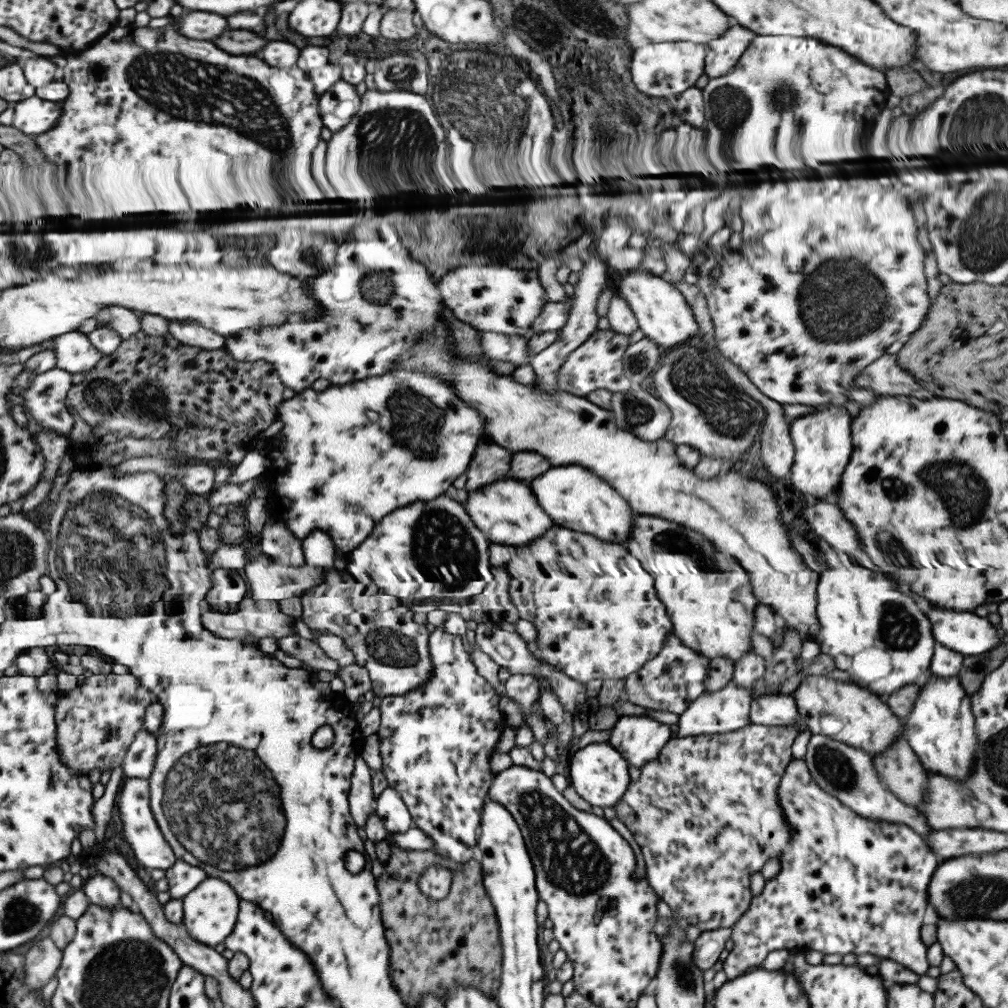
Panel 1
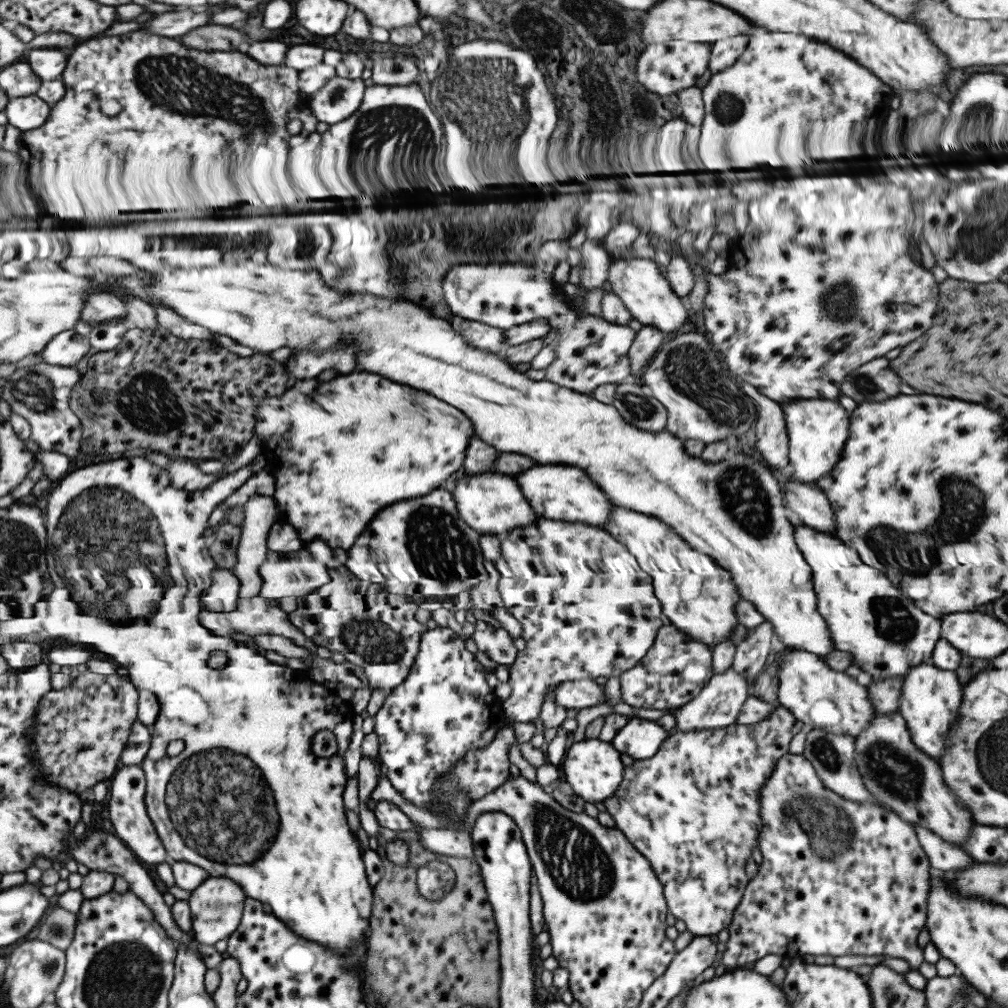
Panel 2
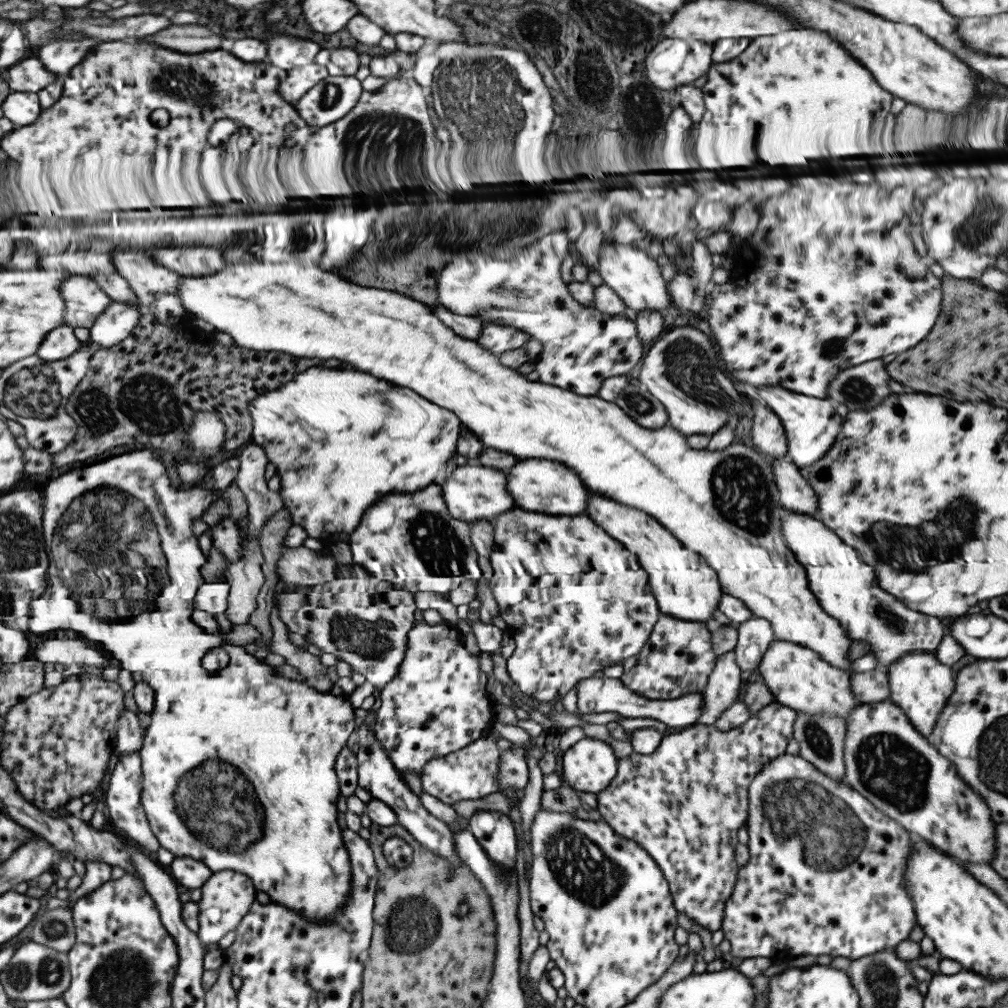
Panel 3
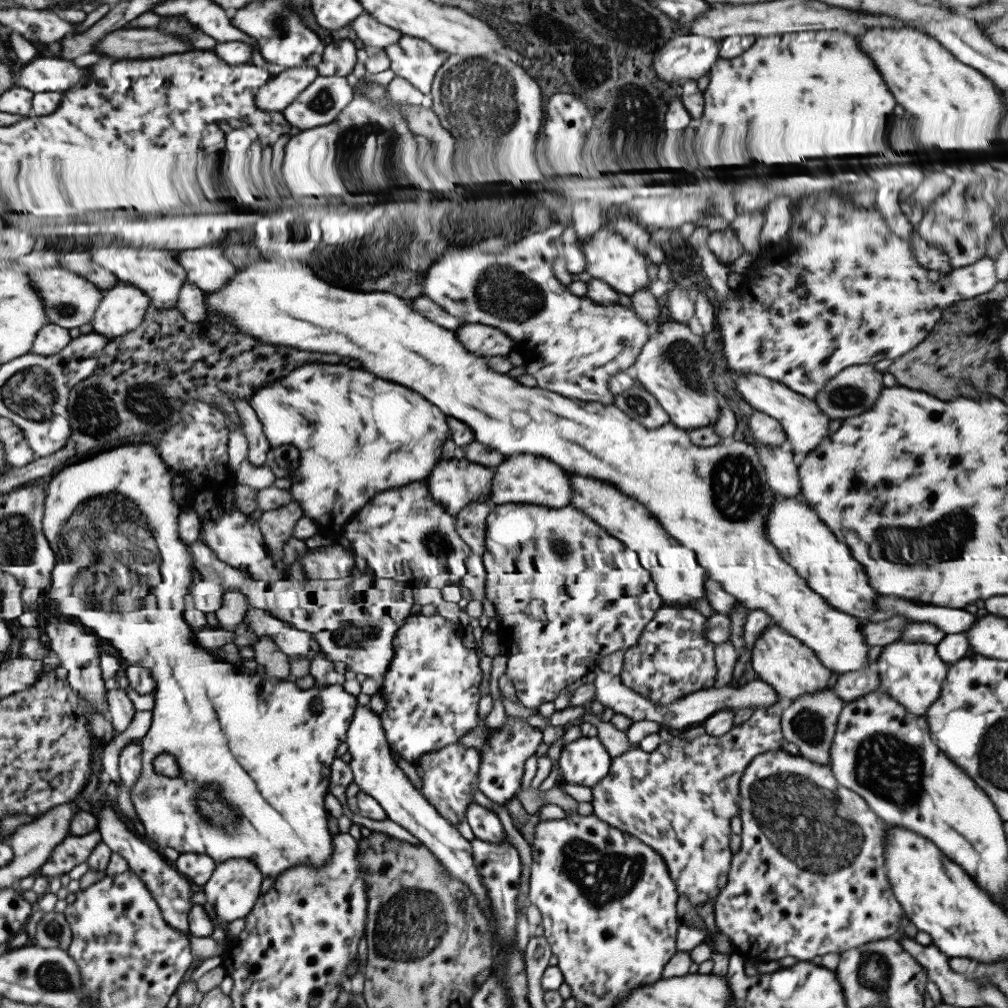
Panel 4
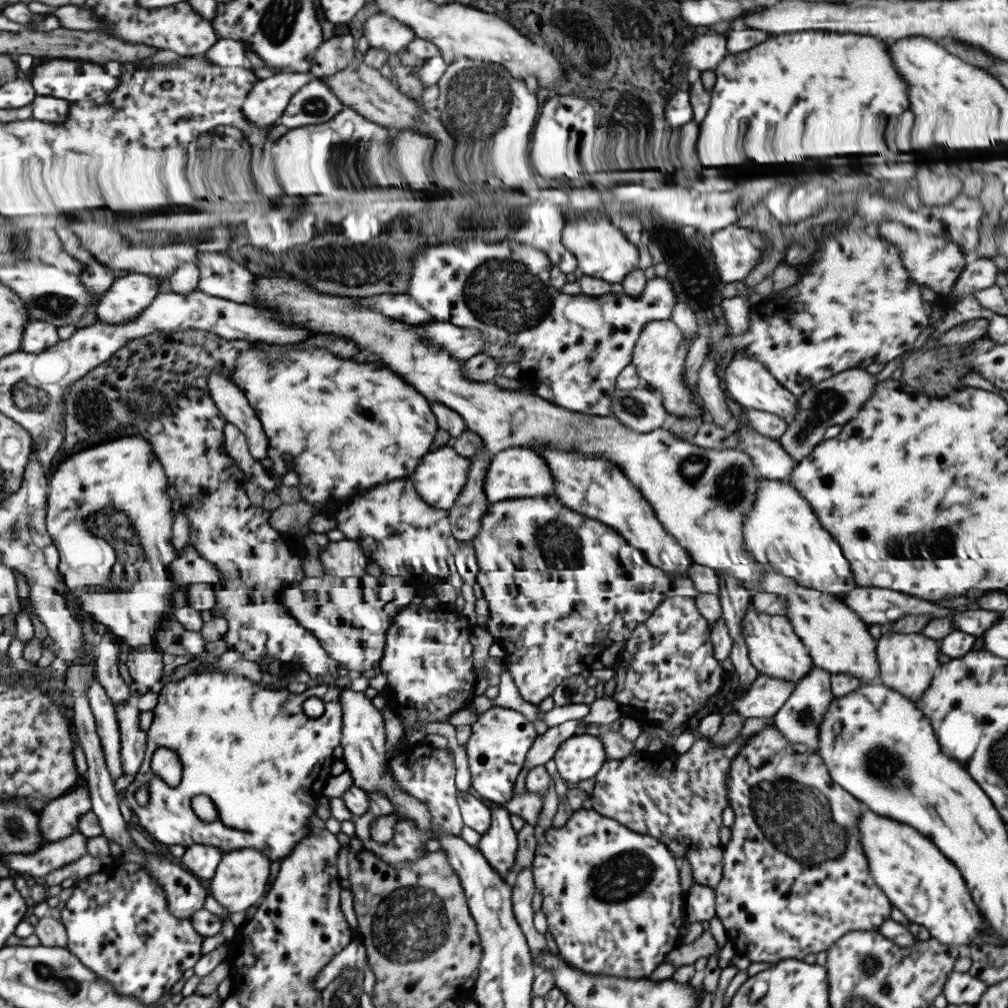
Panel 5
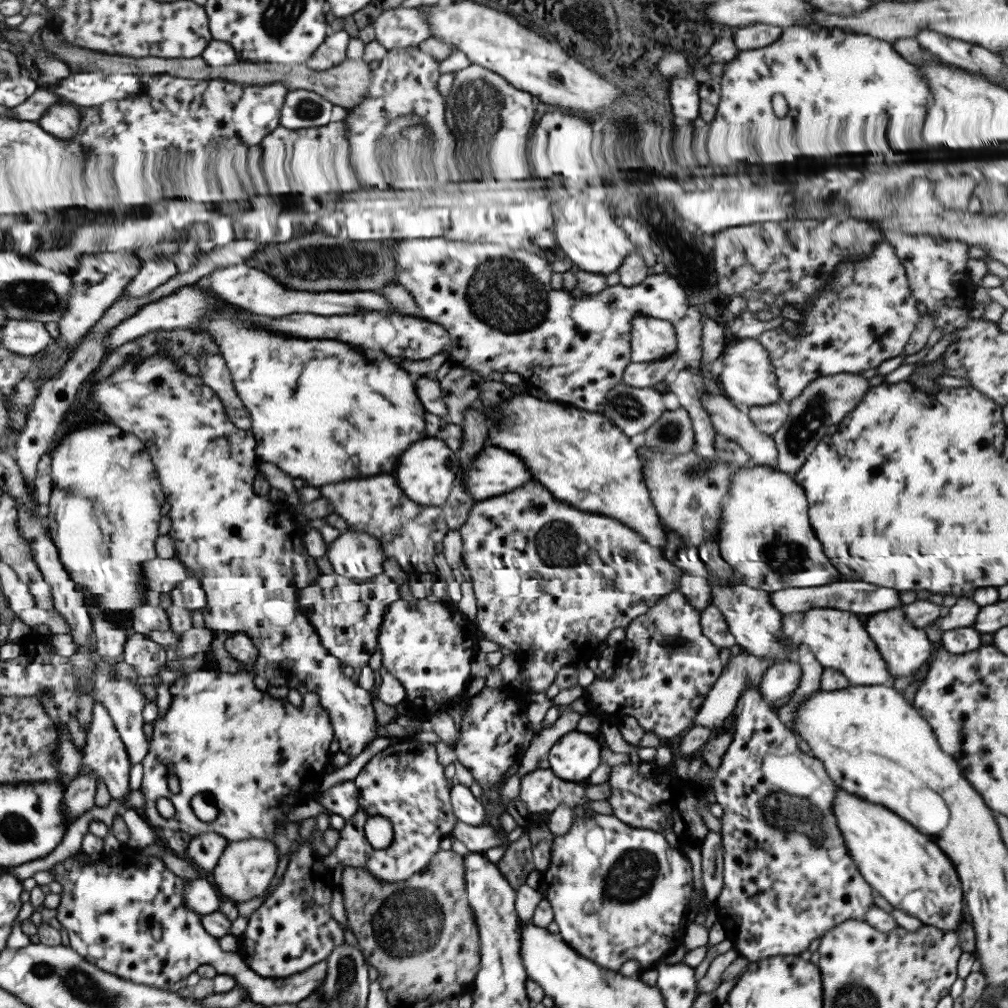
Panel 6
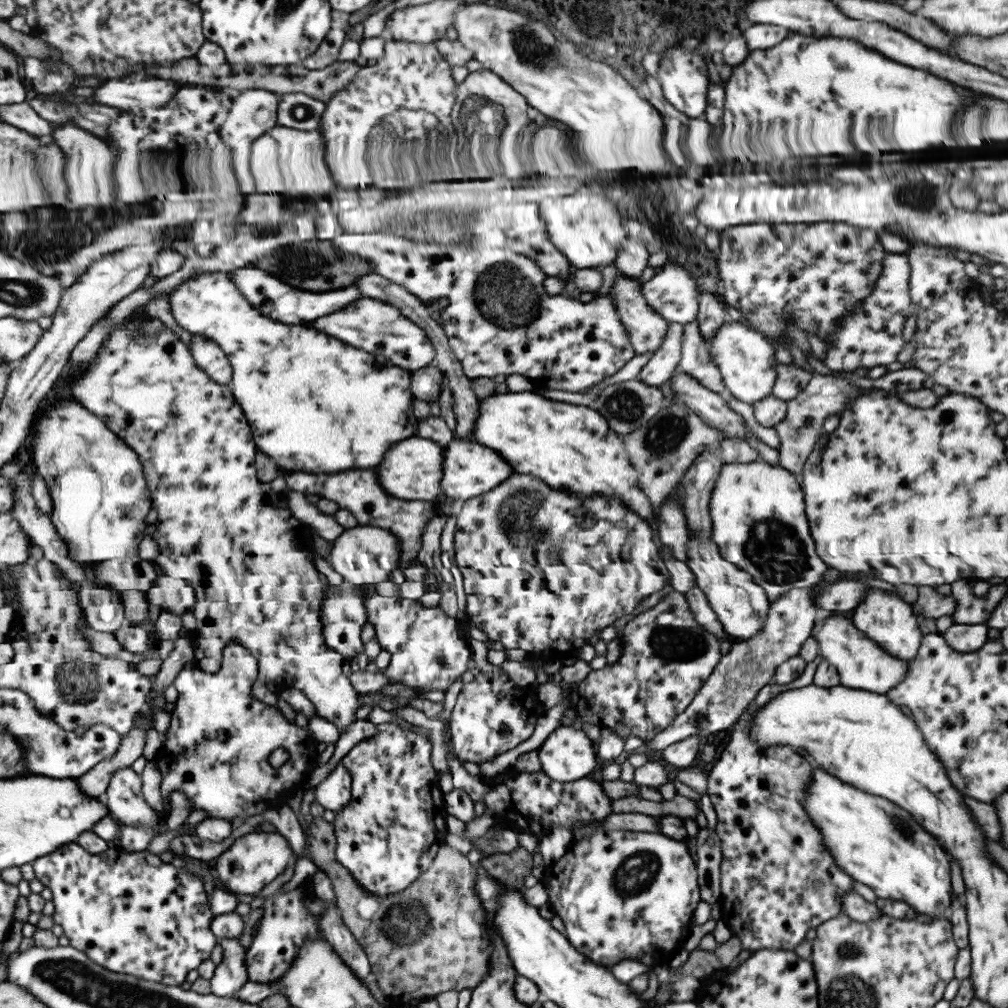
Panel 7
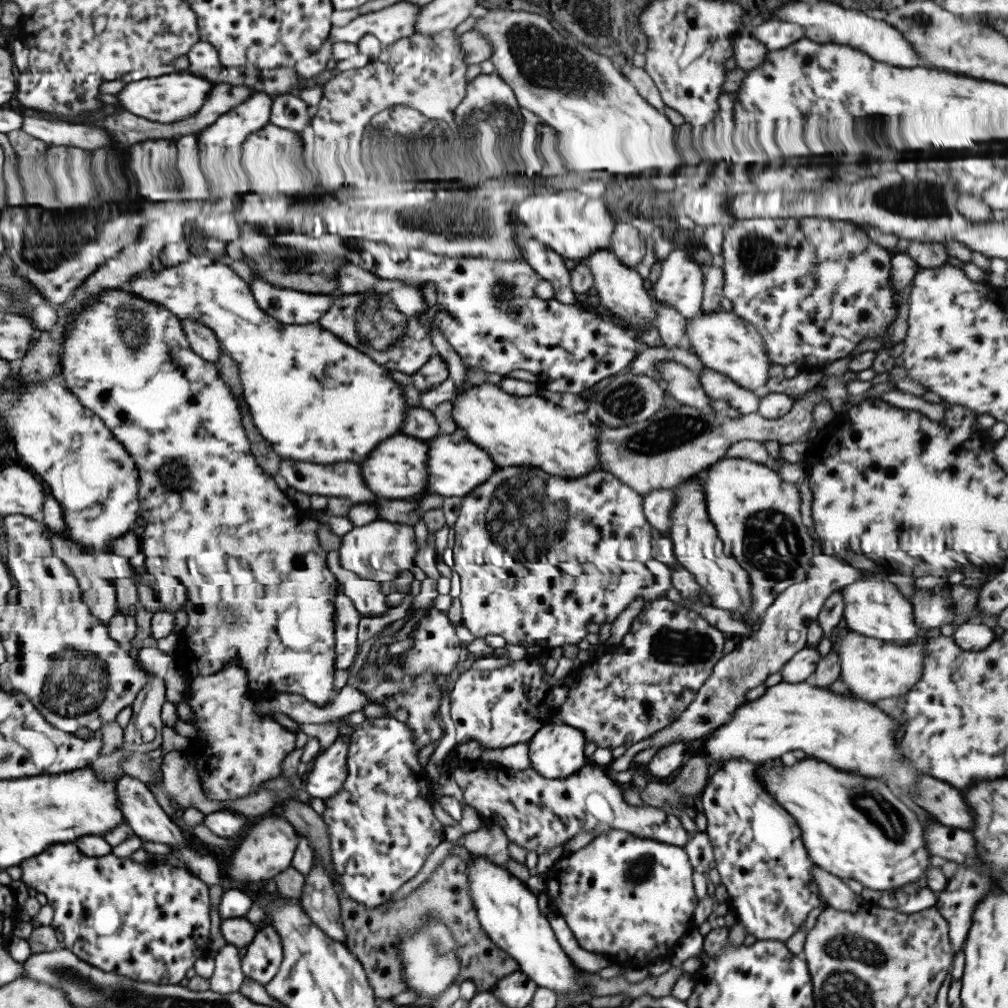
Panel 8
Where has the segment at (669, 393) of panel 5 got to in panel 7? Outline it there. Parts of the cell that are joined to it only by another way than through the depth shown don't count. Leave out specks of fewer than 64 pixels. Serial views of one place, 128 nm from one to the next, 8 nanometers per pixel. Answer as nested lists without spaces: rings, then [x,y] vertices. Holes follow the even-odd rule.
[[[617,272],[617,278],[615,278],[611,289],[607,293],[612,295],[612,302],[616,307],[617,315],[619,315],[619,321],[621,321],[628,334],[628,341],[635,355],[654,353],[659,348],[659,344],[663,342],[665,328],[667,328],[666,320],[661,318],[659,314],[655,314],[642,298],[640,294],[641,284],[638,278],[627,279]]]

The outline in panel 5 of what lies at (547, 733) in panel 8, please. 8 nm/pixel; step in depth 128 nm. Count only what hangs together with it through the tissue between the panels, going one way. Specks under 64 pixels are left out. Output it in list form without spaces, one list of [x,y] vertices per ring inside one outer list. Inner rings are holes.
[[[586,733],[567,738],[551,759],[557,775],[570,786],[595,777],[607,760],[598,738]]]

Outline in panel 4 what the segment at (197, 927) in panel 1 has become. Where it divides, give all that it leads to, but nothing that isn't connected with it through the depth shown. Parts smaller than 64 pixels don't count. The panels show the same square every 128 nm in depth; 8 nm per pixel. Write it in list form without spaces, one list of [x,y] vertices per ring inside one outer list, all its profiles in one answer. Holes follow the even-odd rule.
[[[231,858],[228,861],[222,861],[215,864],[215,868],[211,873],[211,876],[207,879],[207,882],[203,885],[203,893],[205,894],[205,902],[212,904],[213,910],[215,910],[215,916],[219,918],[219,925],[217,921],[213,921],[213,931],[211,931],[210,937],[215,941],[221,941],[223,939],[223,924],[227,922],[233,922],[237,918],[243,918],[247,916],[249,910],[259,893],[259,885],[261,884],[262,876],[259,874],[257,866],[251,860],[245,860],[245,858]]]

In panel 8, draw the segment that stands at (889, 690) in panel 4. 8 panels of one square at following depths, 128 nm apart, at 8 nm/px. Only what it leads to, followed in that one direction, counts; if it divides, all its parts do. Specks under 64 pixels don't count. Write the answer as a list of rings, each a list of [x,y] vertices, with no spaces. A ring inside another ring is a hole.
[[[861,578],[838,591],[843,599],[843,620],[846,627],[869,638],[893,642],[899,646],[909,644],[919,635],[913,623],[911,602],[899,593],[895,585],[877,578]]]

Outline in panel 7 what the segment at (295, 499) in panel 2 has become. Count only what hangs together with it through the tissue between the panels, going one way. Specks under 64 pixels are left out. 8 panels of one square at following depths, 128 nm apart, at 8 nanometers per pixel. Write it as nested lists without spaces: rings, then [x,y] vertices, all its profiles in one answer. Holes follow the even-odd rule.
[[[213,272],[211,274],[197,274],[193,279],[187,282],[177,284],[177,288],[167,295],[169,303],[169,311],[173,316],[173,320],[183,330],[187,330],[190,334],[201,334],[205,338],[209,338],[211,342],[215,342],[225,353],[231,368],[231,379],[227,384],[231,394],[233,394],[235,402],[241,406],[241,410],[250,426],[250,436],[254,440],[254,446],[257,446],[259,452],[263,452],[265,456],[269,456],[279,466],[283,472],[293,471],[305,472],[307,474],[335,474],[335,472],[343,472],[349,468],[373,468],[377,464],[381,464],[385,450],[389,450],[389,446],[393,446],[399,440],[413,437],[415,435],[415,424],[418,422],[416,416],[411,410],[411,402],[413,396],[410,391],[410,373],[399,369],[397,366],[390,364],[378,365],[373,356],[371,356],[371,366],[369,366],[369,354],[351,346],[345,346],[343,342],[337,342],[335,338],[329,338],[317,330],[309,330],[303,326],[286,325],[271,320],[267,316],[254,310],[246,301],[238,294],[233,282],[229,280],[228,274],[223,272]]]

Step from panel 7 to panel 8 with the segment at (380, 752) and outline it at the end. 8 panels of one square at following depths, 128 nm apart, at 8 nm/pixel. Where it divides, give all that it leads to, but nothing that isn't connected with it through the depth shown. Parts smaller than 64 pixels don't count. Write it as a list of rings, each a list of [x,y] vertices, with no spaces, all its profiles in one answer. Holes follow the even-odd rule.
[[[377,718],[377,719],[366,719],[362,724],[353,726],[353,732],[348,740],[347,748],[347,760],[346,770],[347,777],[344,781],[344,786],[341,790],[337,791],[337,794],[333,794],[331,798],[323,800],[324,810],[321,813],[321,819],[325,823],[325,829],[329,834],[329,845],[331,857],[331,866],[333,867],[333,873],[335,873],[335,883],[337,887],[343,889],[343,893],[348,897],[351,897],[353,901],[365,905],[365,907],[376,907],[385,902],[395,890],[397,890],[402,884],[405,884],[407,880],[413,878],[423,864],[427,855],[441,842],[444,842],[444,835],[441,830],[443,826],[439,820],[435,819],[431,808],[433,803],[428,803],[425,792],[425,777],[426,772],[423,766],[419,764],[417,760],[417,754],[419,754],[420,748],[416,746],[416,739],[414,738],[413,732],[403,723],[394,720],[393,718]]]

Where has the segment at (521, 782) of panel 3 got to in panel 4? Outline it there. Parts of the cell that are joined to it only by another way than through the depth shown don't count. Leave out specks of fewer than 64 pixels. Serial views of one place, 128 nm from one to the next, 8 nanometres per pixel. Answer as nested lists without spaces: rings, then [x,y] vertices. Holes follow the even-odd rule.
[[[511,717],[507,718],[506,726],[500,730],[491,731],[488,729],[490,738],[485,745],[481,746],[479,754],[477,790],[499,805],[509,801],[518,791],[524,762],[535,754],[538,745],[542,742],[540,728],[532,724],[516,722]]]

